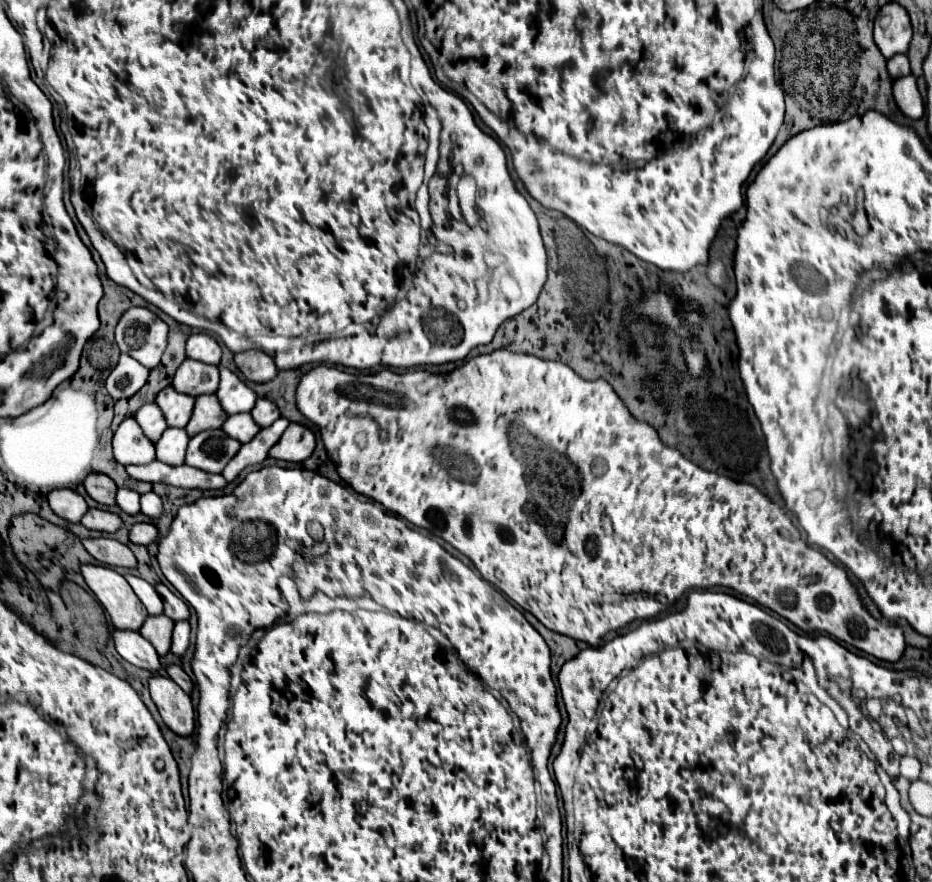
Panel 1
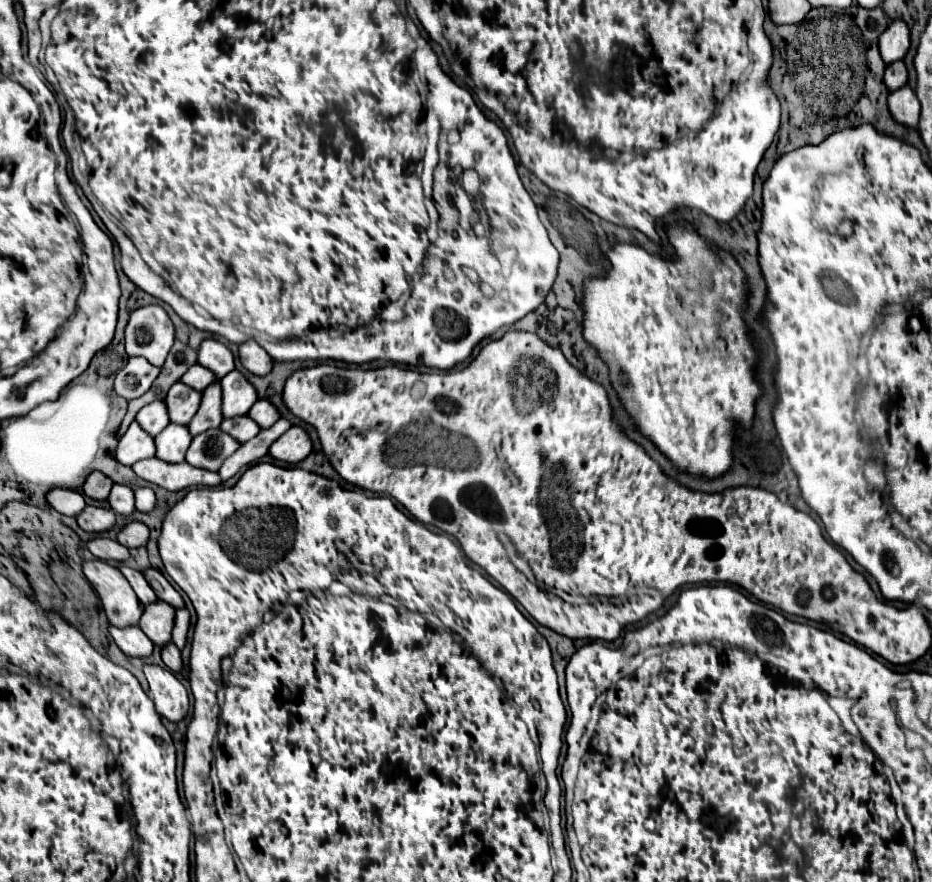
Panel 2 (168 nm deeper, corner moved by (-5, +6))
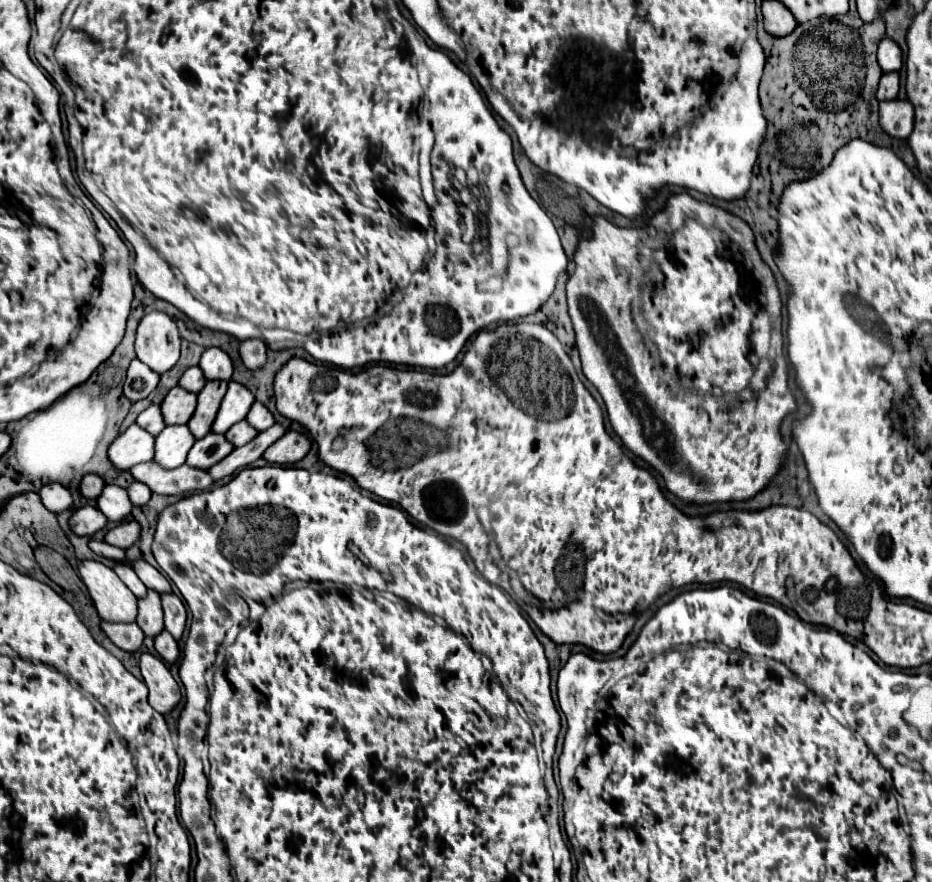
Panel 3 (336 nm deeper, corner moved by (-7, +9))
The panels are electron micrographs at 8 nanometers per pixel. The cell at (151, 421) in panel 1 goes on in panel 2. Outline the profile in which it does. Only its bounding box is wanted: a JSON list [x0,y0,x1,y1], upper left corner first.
[136,400,170,436]

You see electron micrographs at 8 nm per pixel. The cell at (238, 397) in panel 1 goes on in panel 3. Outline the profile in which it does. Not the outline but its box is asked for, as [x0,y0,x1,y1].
[212,381,254,435]

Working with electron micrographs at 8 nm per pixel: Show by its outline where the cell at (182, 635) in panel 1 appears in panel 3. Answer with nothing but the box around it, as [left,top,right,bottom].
[160,593,186,639]

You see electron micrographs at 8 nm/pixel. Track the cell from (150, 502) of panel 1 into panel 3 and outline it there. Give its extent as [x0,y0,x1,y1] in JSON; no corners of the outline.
[128,481,152,505]

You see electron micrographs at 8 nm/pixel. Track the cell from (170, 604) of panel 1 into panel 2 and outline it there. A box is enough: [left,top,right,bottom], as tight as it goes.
[144,568,184,608]

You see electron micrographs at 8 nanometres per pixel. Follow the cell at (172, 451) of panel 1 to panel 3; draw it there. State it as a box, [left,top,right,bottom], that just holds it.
[154,425,196,469]

